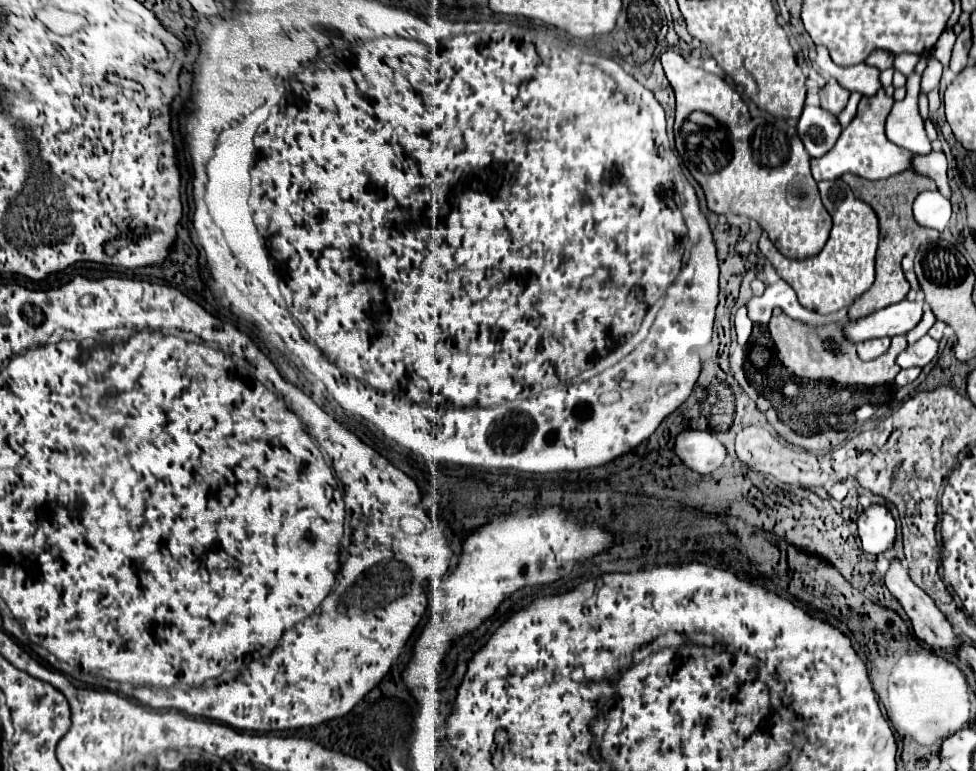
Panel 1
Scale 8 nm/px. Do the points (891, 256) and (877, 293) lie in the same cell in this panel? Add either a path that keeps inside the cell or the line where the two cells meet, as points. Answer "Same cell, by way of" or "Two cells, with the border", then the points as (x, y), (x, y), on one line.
Same cell, by way of (882, 275)

